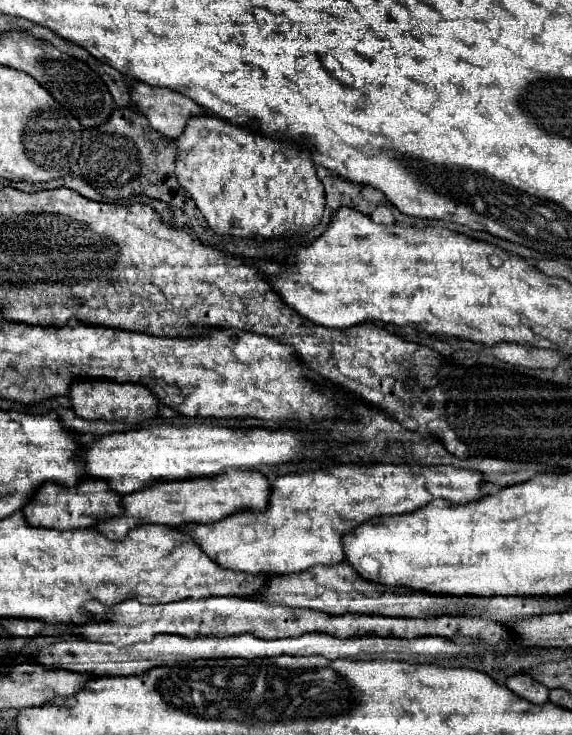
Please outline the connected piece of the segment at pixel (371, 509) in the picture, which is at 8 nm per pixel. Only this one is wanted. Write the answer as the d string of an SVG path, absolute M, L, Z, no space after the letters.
M330 465L314 471L294 471L284 473L272 481L270 507L264 513L240 511L238 515L230 515L230 519L222 519L222 523L210 525L190 525L188 533L194 535L202 551L216 563L226 569L244 571L244 573L270 573L284 575L290 571L306 571L316 565L334 567L346 561L342 539L346 533L354 531L362 523L374 517L388 515L404 515L424 507L432 499L446 499L454 505L466 505L482 499L484 475L466 467L452 465Z

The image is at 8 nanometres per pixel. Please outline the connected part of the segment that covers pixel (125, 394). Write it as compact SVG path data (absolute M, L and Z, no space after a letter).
M78 379L72 381L70 385L70 401L72 401L72 411L78 417L84 419L116 419L116 421L126 421L126 423L142 423L146 419L156 417L158 411L158 399L156 395L140 385L140 383L114 383L108 379Z

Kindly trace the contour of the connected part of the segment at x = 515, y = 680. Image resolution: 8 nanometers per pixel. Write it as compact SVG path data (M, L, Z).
M518 673L518 675L508 677L506 687L510 691L514 691L518 697L522 697L522 699L534 703L534 705L546 703L548 701L548 693L550 693L546 687L542 687L542 683L534 681L532 675L528 675L528 673Z

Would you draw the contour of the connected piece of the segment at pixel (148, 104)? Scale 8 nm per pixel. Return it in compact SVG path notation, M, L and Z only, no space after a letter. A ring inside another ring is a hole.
M132 81L128 93L132 105L146 115L150 127L170 139L182 133L190 115L206 113L186 95L164 87L152 87L142 81Z

